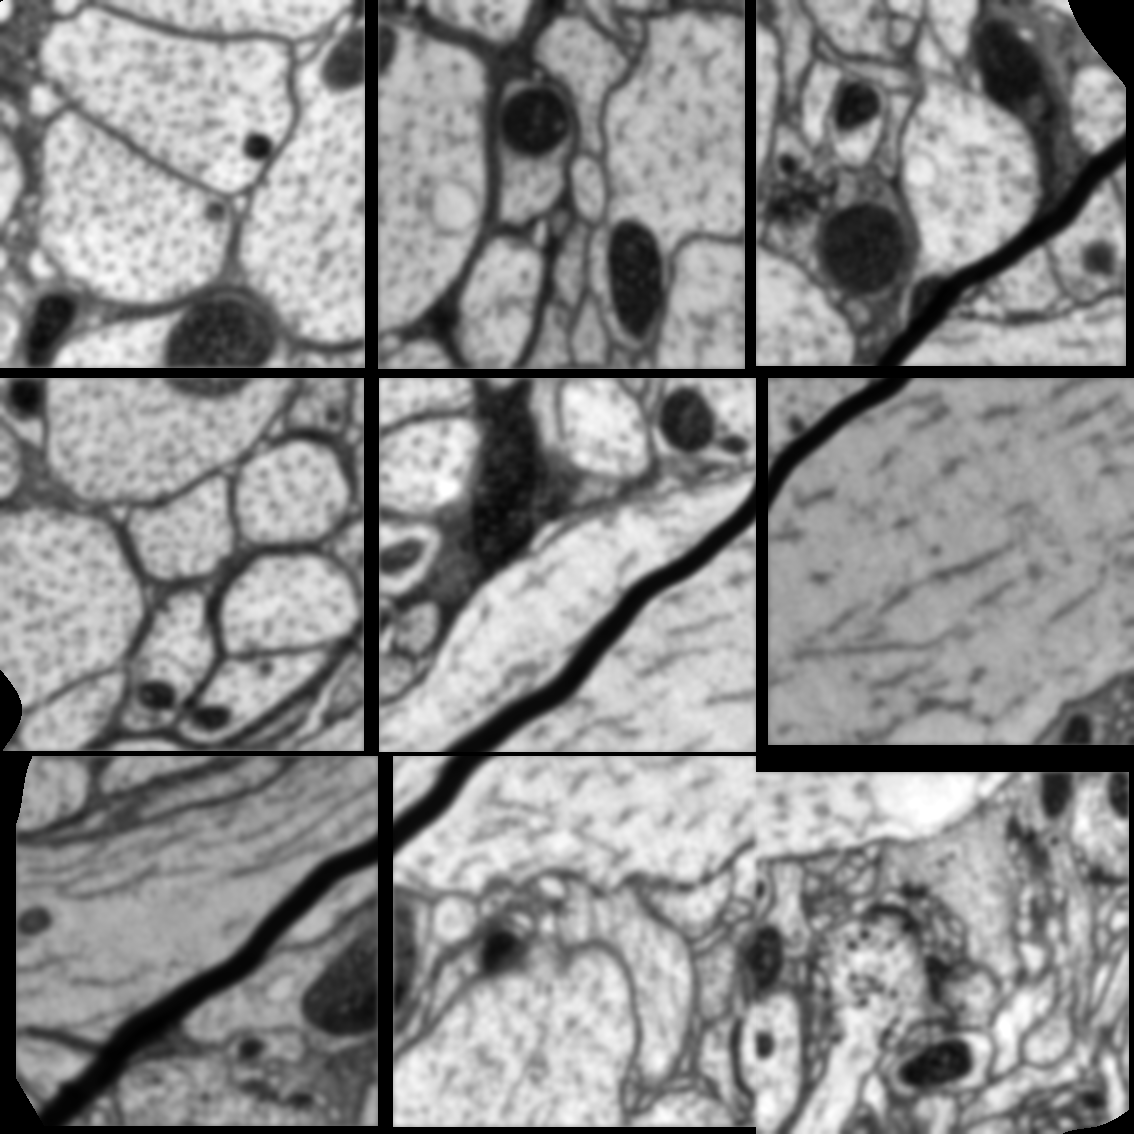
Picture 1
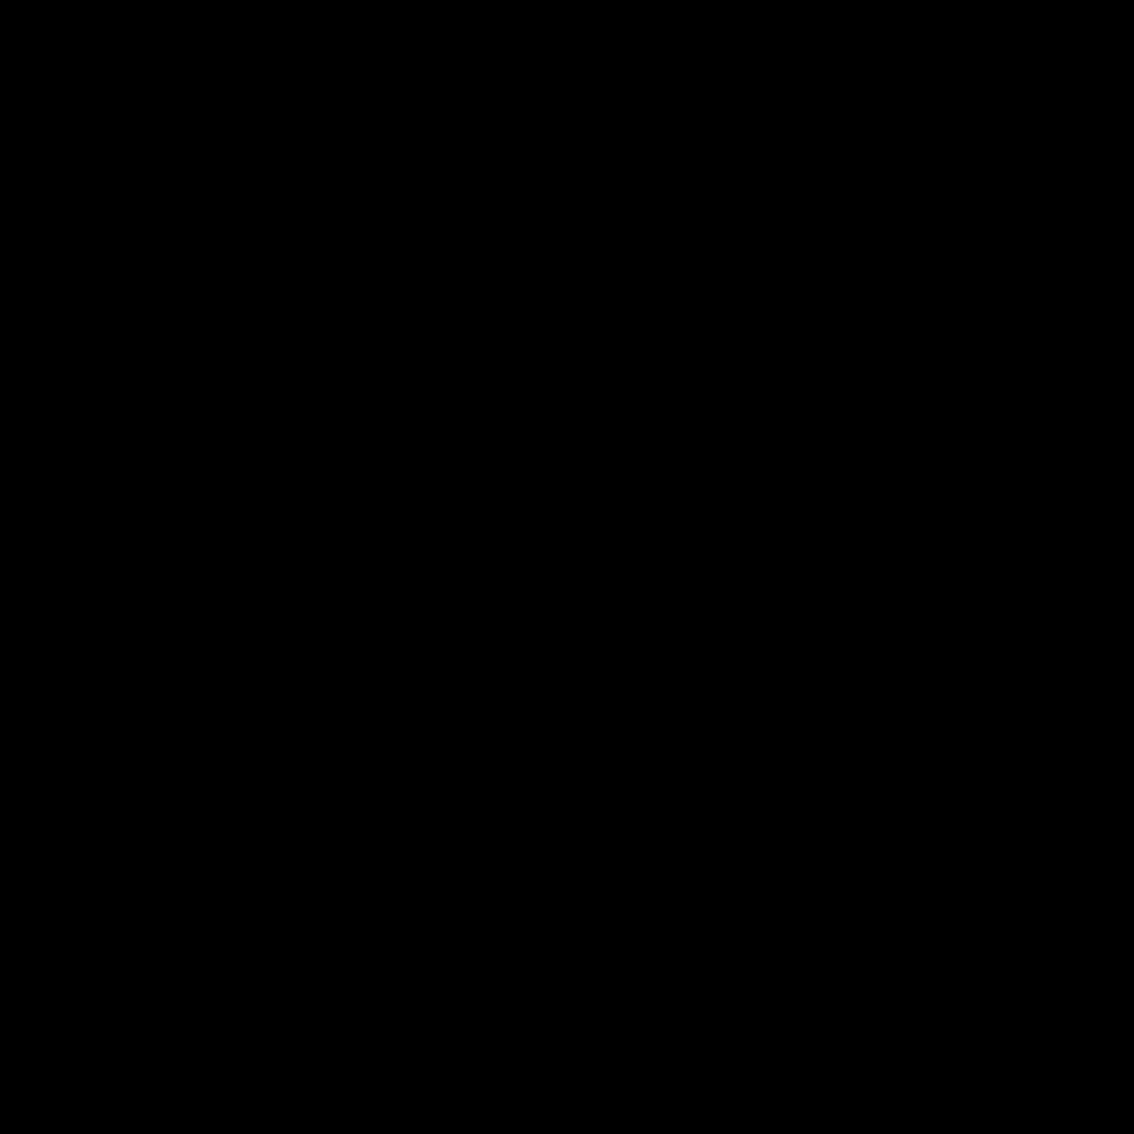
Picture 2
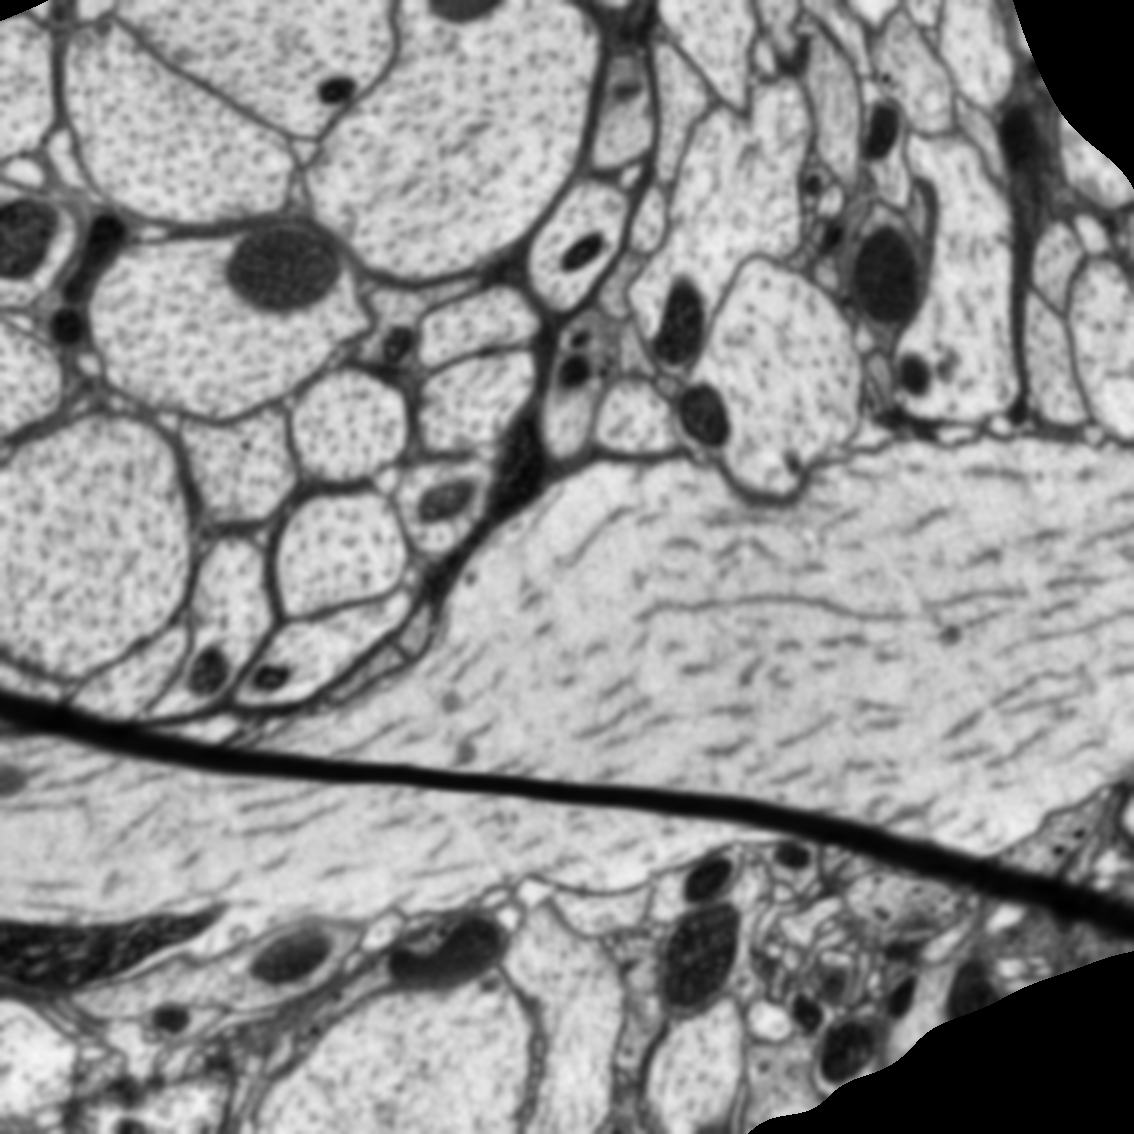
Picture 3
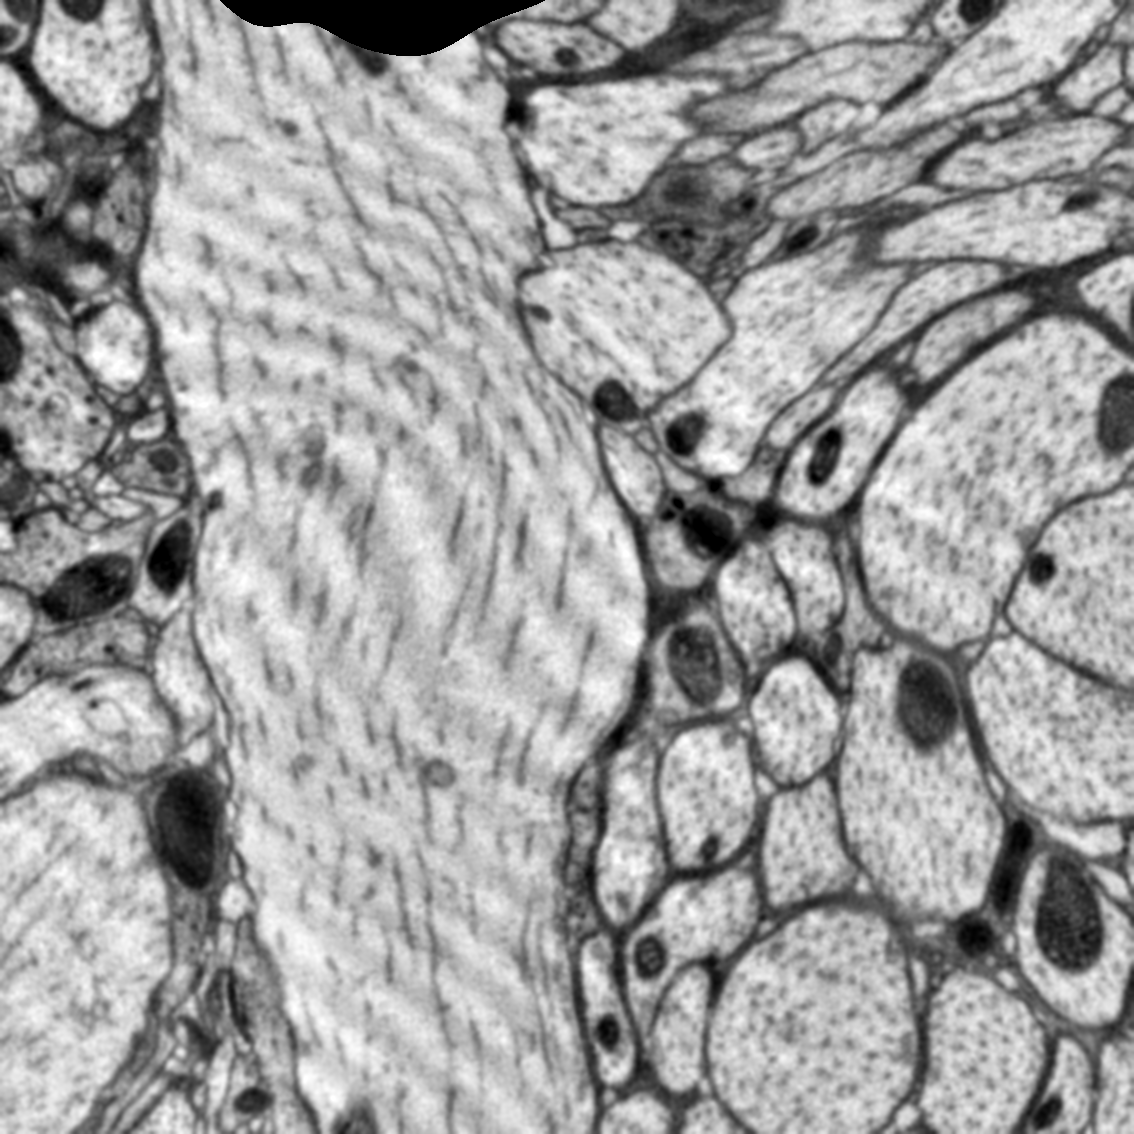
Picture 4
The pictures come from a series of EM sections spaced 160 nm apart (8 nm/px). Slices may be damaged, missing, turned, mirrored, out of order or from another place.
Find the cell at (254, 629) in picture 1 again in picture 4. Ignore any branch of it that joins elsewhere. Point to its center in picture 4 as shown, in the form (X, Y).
(706, 774)

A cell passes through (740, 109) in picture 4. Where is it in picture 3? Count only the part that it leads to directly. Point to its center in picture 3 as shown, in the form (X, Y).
(903, 67)

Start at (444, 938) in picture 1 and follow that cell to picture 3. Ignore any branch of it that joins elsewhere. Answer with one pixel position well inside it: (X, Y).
(381, 930)

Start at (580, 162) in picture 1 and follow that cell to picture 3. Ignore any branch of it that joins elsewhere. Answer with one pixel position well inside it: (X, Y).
(645, 234)

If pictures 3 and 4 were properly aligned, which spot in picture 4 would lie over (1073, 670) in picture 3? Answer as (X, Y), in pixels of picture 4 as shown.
(270, 124)

